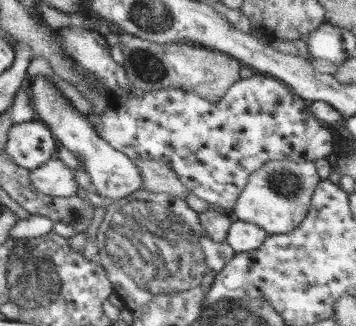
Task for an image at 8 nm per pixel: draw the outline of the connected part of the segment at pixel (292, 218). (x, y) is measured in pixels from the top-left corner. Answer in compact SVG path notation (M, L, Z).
M266 161L262 168L250 175L248 184L234 204L233 213L244 223L258 225L269 235L290 233L308 214L314 189L321 181L312 161Z

